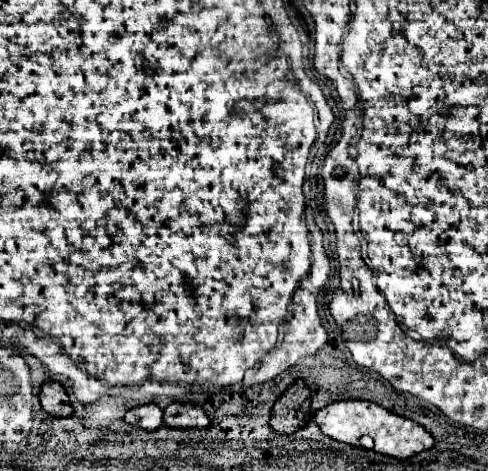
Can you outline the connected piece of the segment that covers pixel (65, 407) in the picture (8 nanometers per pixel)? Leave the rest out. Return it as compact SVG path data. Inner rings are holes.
M55 381L43 383L39 391L39 401L41 401L41 407L53 417L69 417L73 411L63 385Z

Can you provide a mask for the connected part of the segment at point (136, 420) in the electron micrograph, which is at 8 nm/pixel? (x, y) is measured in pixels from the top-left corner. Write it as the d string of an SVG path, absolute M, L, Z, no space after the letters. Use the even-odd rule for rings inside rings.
M151 403L151 405L141 405L135 409L129 409L123 419L129 425L141 427L145 431L155 431L163 425L163 411Z

